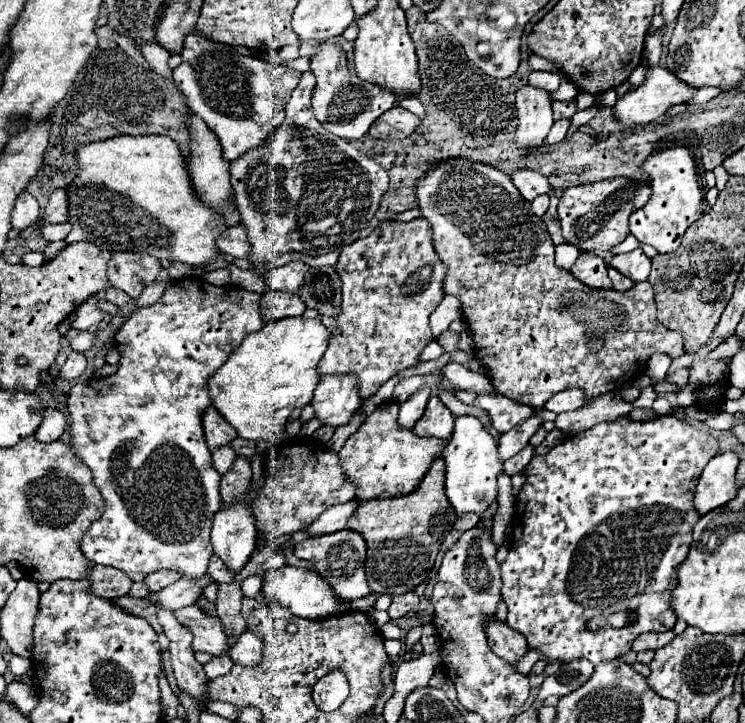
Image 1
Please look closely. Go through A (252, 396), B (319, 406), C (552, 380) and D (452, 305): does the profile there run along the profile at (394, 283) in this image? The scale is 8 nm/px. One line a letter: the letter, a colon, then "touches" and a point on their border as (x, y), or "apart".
A: touches (324, 354)
B: touches (346, 375)
C: touches (435, 253)
D: touches (430, 316)

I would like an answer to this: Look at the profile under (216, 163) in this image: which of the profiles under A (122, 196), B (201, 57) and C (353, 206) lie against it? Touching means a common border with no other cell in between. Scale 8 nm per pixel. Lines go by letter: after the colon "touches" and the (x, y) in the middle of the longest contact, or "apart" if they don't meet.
A: touches (201, 197)
B: touches (213, 134)
C: touches (233, 193)

